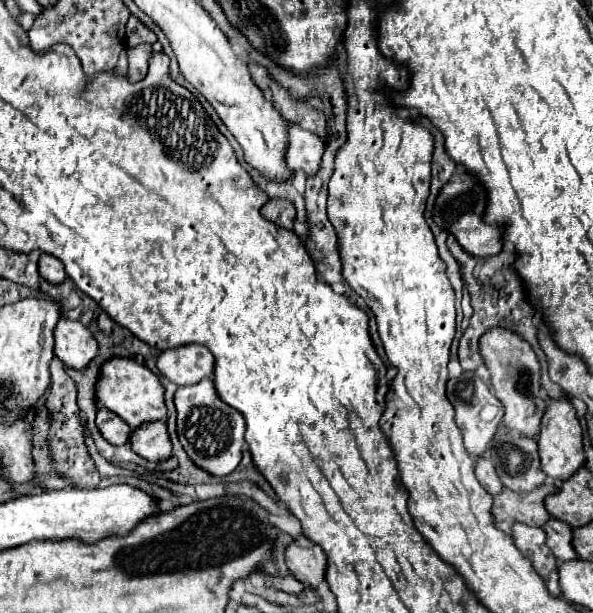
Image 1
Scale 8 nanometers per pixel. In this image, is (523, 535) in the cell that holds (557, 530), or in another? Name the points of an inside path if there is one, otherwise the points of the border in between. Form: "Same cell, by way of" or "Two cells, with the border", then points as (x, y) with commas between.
Two cells, with the border (541, 527), (547, 533), (548, 547), (550, 547), (551, 552), (554, 554), (554, 557), (558, 559), (559, 564)

